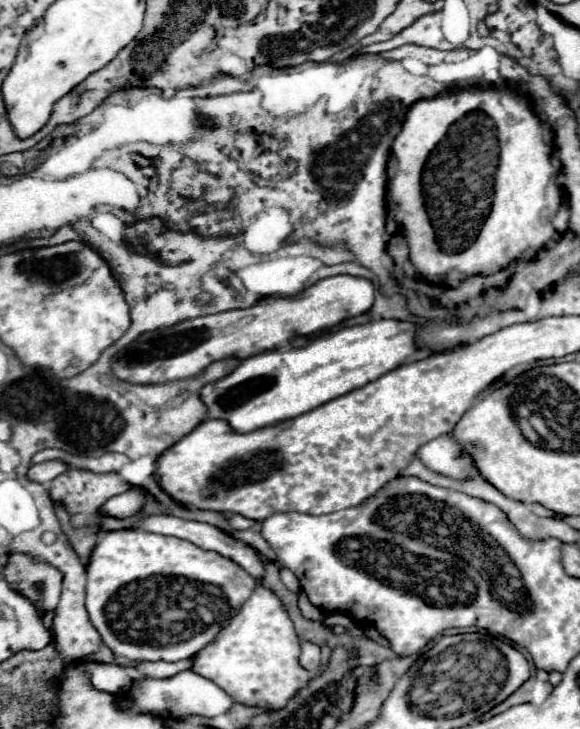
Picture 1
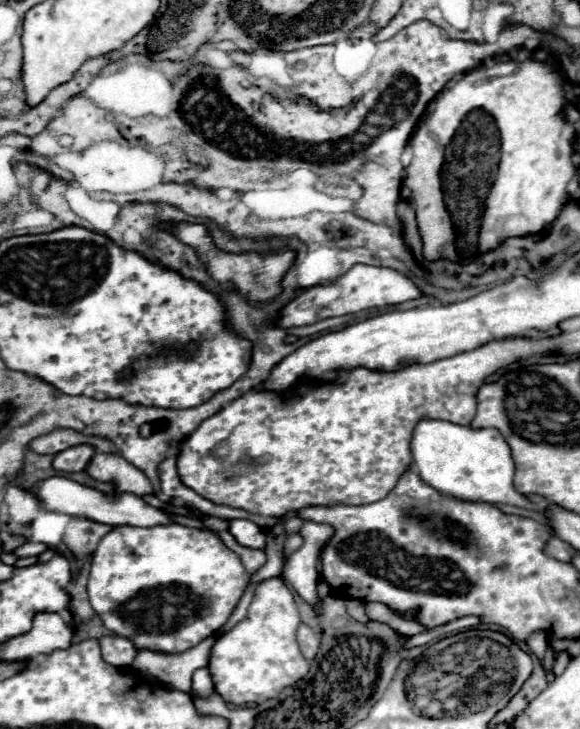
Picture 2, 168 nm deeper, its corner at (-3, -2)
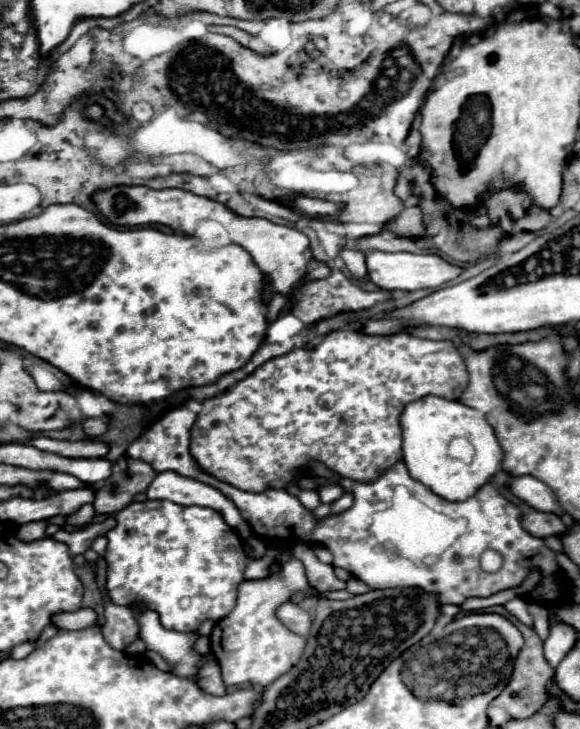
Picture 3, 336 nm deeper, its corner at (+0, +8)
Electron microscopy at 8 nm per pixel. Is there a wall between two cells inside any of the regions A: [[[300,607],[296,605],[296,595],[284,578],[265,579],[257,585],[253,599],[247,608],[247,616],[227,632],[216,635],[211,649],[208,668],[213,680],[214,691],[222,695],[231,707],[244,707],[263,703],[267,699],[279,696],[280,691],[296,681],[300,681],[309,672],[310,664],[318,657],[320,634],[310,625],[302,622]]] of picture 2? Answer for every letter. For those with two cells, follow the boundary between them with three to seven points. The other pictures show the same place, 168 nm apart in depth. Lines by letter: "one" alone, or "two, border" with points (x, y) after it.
A: two, border (301, 621), (296, 627), (295, 637), (300, 652), (311, 662)

